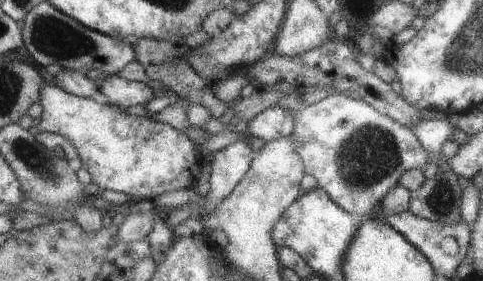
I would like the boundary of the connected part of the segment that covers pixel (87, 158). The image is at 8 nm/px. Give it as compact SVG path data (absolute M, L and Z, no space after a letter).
M57 84L41 86L37 102L43 107L37 129L59 133L68 139L77 149L82 167L91 173L93 184L97 183L103 190L112 189L148 200L165 191L193 187L201 175L201 160L193 154L192 141L169 124L127 114L125 109L100 98L67 93Z

